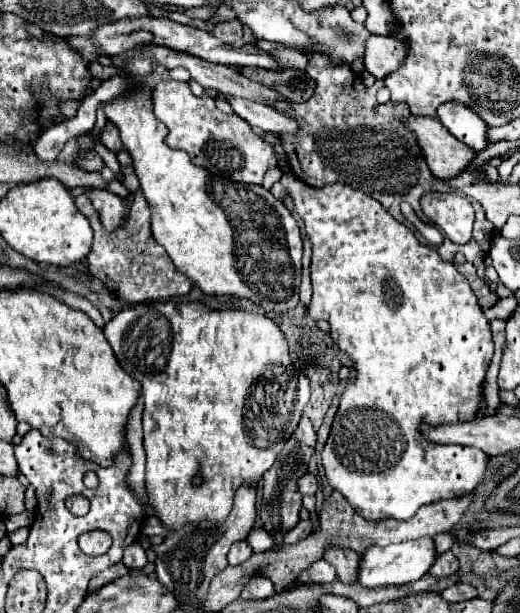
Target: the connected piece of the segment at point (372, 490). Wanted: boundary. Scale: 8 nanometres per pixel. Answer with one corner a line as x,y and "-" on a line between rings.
284,174
280,182
290,192
290,198
294,200
296,212
304,220
306,234
312,242
310,278
312,278
314,294
312,294
312,302
308,306
308,314
314,320
326,320
330,324
330,336
334,338
336,346
348,358
352,358
354,368
356,368
356,378
348,380
348,384
344,388
344,394
342,394
340,404
338,404
338,412
336,412
334,422
332,422
330,438
328,438
328,442
322,450
322,466
324,466
328,482
366,520
388,520
388,518
408,520
424,504
432,504
436,500
448,500
448,498
462,498
462,496
472,494
476,490
476,486
484,480
490,458
476,448
464,448
464,446
458,446
458,444
434,444
434,442
426,440
424,434
420,432
420,424
438,426
438,424
444,424
444,422
458,422
458,420
460,422
470,422
478,416
478,408
480,408
480,402
482,402
482,382
484,382
486,368
488,368
488,364
492,360
492,354
494,354
494,342
492,342
492,334
490,334
490,322
486,320
486,316
484,316
484,312
478,304
476,294
468,286
468,280
454,268
454,264
444,262
434,248
430,248
426,244
420,244
416,240
416,236
412,234
412,230
408,230
404,224
400,224
396,218
392,218
388,214
388,210
378,200
364,194
362,190
350,188
346,184
340,184
340,182
328,184
328,186
322,186
322,188
310,188
310,186
302,184
294,174

